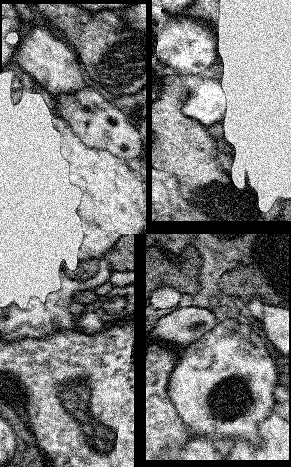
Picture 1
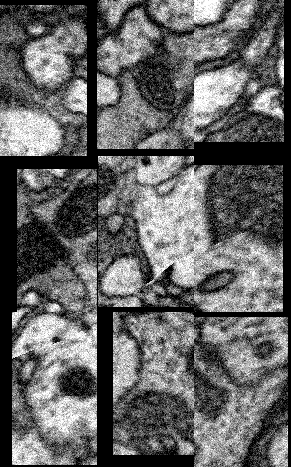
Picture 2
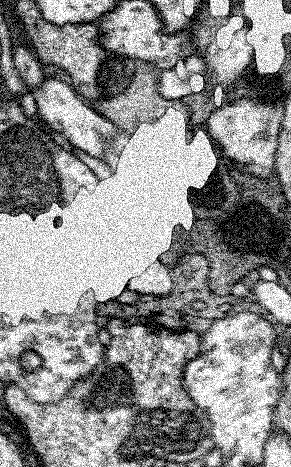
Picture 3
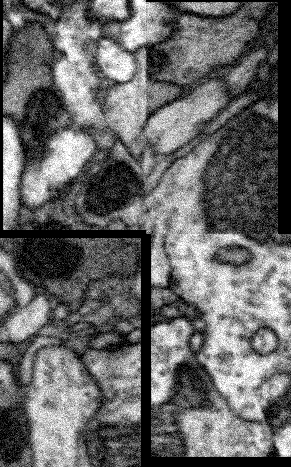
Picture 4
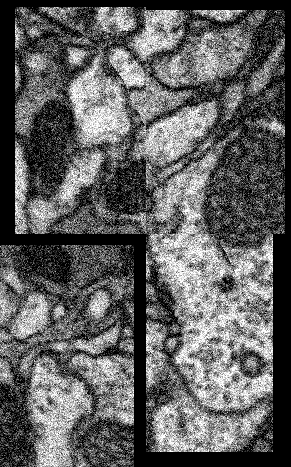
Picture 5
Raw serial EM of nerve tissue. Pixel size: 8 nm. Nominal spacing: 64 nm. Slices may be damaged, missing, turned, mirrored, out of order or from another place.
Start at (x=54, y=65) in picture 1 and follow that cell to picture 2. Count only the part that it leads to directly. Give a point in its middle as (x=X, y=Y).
(x=200, y=104)

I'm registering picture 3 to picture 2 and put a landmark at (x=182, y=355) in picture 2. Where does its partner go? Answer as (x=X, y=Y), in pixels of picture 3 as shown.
(x=134, y=374)

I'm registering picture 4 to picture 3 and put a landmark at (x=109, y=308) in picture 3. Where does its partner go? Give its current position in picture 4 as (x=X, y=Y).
(x=191, y=309)

